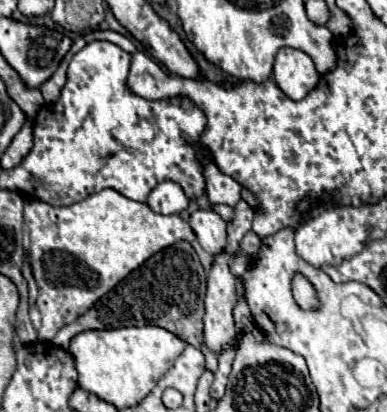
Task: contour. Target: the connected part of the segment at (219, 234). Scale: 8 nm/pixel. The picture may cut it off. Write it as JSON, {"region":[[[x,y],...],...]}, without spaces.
{"region":[[[195,211],[189,219],[197,235],[197,243],[211,255],[219,255],[227,247],[227,223],[215,211]]]}

